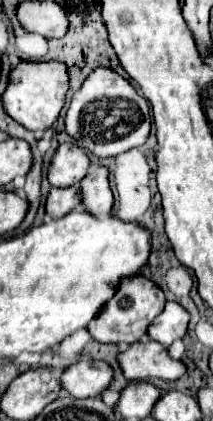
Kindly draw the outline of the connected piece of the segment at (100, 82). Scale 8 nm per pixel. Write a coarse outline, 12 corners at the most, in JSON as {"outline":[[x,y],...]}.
{"outline":[[96,67],[64,129],[96,157],[146,143],[150,105],[122,75]]}

